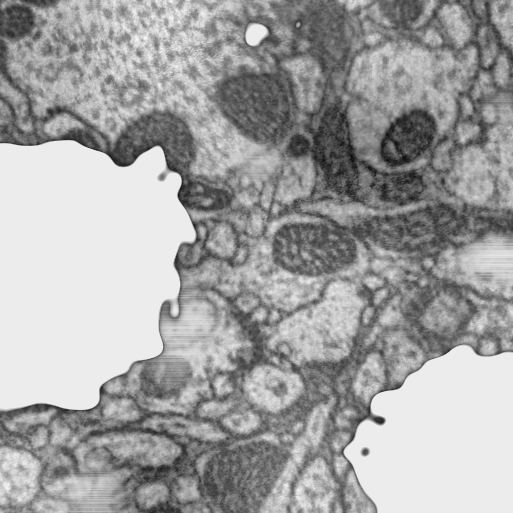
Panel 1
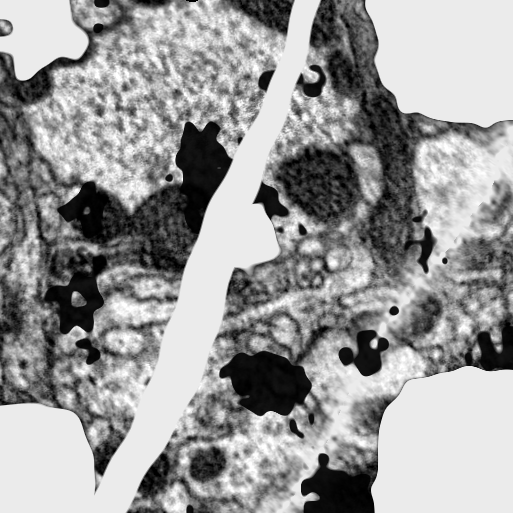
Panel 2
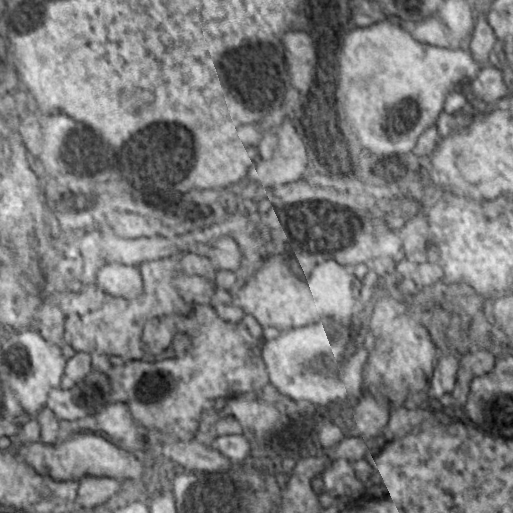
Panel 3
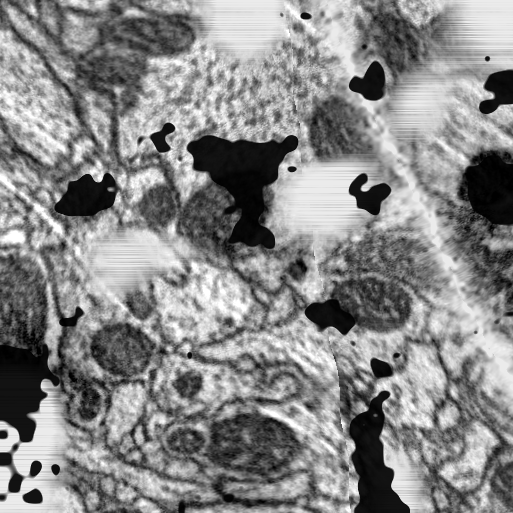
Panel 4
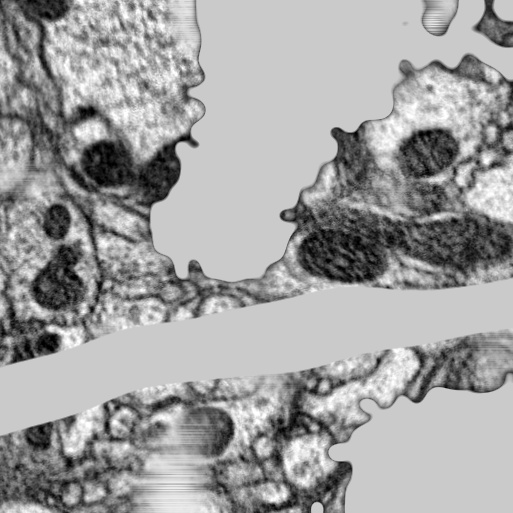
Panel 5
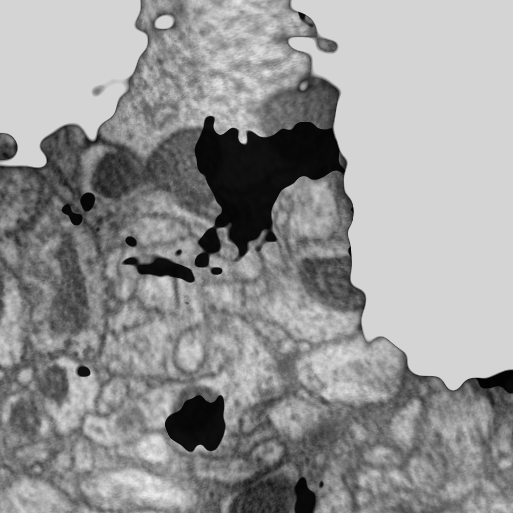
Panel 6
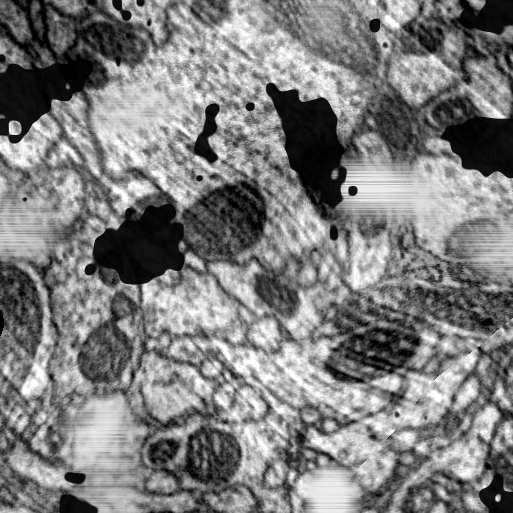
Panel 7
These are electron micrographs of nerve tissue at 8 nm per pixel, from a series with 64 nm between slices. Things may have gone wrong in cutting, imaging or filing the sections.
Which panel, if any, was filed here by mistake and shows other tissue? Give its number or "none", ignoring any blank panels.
none

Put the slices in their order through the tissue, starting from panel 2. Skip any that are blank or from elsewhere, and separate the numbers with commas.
2, 3, 6, 1, 5, 7, 4

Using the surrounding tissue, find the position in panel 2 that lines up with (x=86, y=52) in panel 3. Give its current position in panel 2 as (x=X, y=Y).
(x=96, y=119)

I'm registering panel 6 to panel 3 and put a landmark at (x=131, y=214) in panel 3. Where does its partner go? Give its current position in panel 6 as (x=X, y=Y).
(x=168, y=217)

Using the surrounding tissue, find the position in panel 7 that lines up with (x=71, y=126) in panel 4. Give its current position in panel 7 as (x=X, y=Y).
(x=45, y=128)

